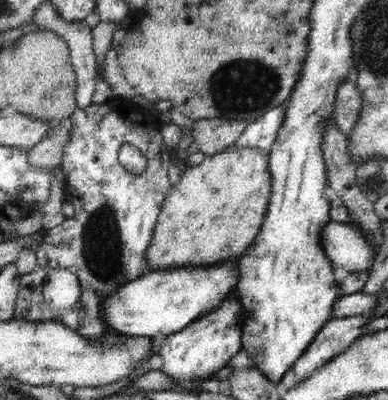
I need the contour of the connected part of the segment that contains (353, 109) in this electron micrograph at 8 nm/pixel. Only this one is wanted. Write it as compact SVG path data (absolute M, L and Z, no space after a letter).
M354 78L342 81L336 91L333 120L339 130L348 138L359 113L361 113L361 92L357 89Z

